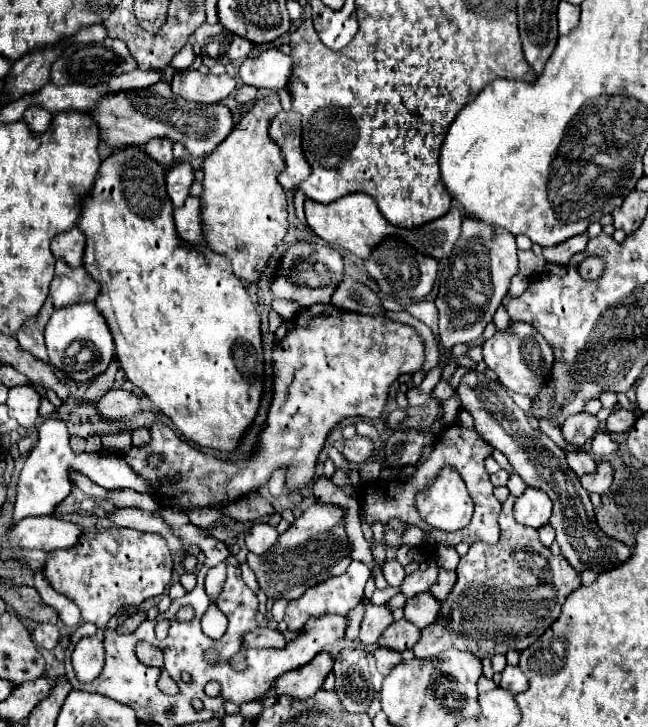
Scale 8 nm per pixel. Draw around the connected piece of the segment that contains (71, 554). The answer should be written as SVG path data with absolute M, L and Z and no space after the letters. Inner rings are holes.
M86 529L74 549L50 553L44 565L44 575L60 595L78 605L82 621L96 623L98 635L102 635L110 617L124 607L138 607L142 601L166 591L172 577L172 555L162 535L140 533L134 529Z

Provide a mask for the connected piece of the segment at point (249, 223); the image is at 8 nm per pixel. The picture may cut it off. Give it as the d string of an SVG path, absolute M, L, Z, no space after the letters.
M276 93L258 99L254 107L232 127L232 133L202 163L204 193L200 201L202 201L202 223L206 243L210 249L226 255L232 261L234 273L242 281L258 279L260 269L266 265L266 259L276 251L278 243L284 239L288 231L288 197L284 187L278 183L278 175L280 171L286 169L286 161L278 143L268 135L270 117L276 115L278 111L280 111L280 99Z

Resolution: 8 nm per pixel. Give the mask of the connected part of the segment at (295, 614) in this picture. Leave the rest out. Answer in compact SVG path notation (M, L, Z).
M352 561L350 567L348 567L348 571L344 575L330 577L328 581L324 581L320 585L314 585L312 589L308 589L300 599L290 601L288 609L286 609L286 615L284 615L288 631L300 633L304 629L304 625L306 625L308 619L320 617L320 615L326 615L326 613L346 615L348 611L354 609L364 599L364 585L366 585L368 577L370 577L370 567L366 563Z

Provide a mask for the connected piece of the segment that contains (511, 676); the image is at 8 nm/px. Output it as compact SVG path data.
M508 665L508 667L502 671L500 687L508 689L508 691L512 691L512 693L516 695L516 693L522 693L522 691L528 689L528 679L524 677L524 673L522 673L518 667Z

